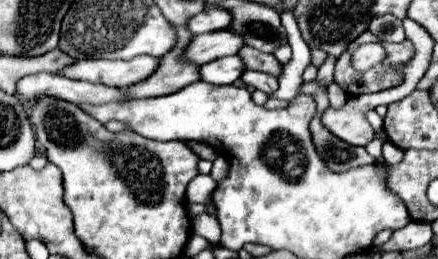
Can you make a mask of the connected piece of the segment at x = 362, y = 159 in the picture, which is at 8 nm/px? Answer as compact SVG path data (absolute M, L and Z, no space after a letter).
M316 112L316 116L310 122L310 134L316 146L316 152L332 172L346 172L346 170L376 162L364 148L350 146L338 136L334 136L332 132L328 132L328 128L322 124L320 112Z

